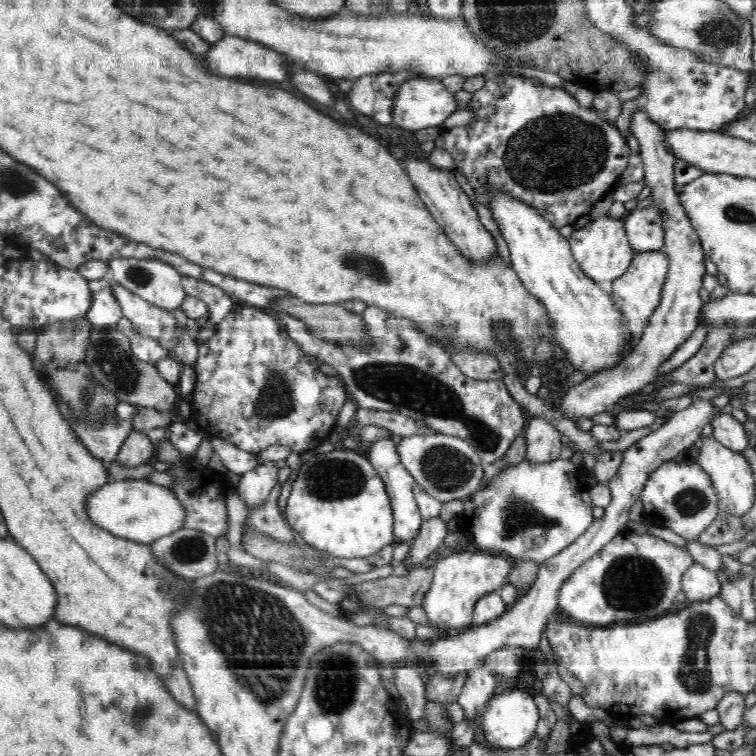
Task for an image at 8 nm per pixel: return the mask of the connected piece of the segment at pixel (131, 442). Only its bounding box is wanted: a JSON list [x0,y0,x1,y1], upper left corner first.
[116,432,156,468]

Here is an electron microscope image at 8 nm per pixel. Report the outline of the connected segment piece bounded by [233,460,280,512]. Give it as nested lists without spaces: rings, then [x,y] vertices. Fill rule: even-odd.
[[[267,460],[241,475],[233,492],[245,501],[249,512],[256,510],[256,507],[265,501],[274,485],[278,483],[279,470],[276,460]]]

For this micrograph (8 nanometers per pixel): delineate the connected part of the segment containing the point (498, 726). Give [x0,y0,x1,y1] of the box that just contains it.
[480,687,539,749]

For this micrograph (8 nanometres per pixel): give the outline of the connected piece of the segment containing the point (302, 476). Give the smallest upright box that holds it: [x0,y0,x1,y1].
[284,447,397,558]

